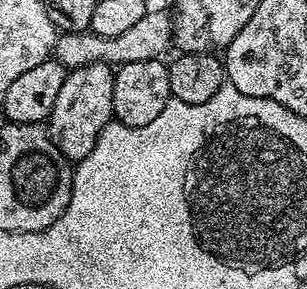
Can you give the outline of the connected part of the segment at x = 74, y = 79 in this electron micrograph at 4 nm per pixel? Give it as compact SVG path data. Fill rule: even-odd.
M88 64L69 71L66 82L54 102L54 110L46 121L48 135L51 136L56 149L69 162L79 162L94 150L98 134L107 124L113 123L112 107L114 106L114 72L107 64Z

